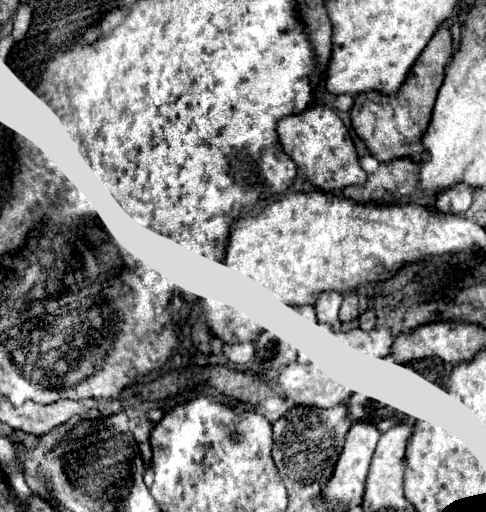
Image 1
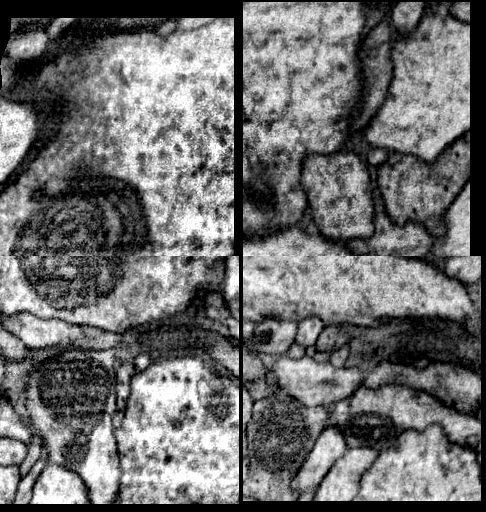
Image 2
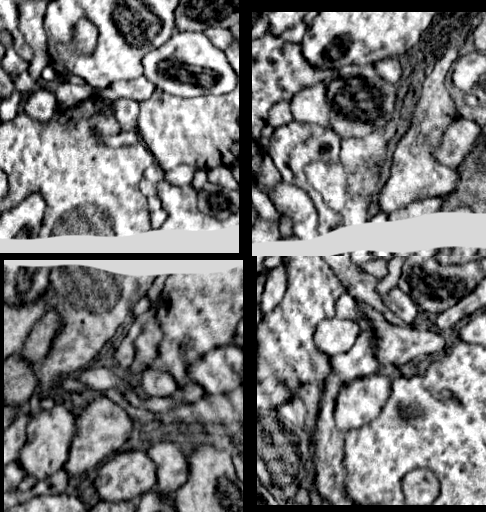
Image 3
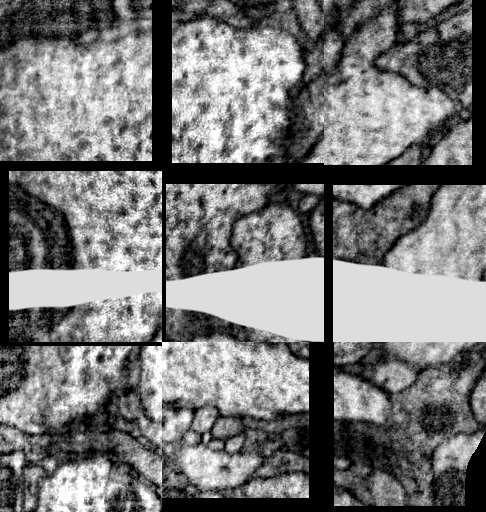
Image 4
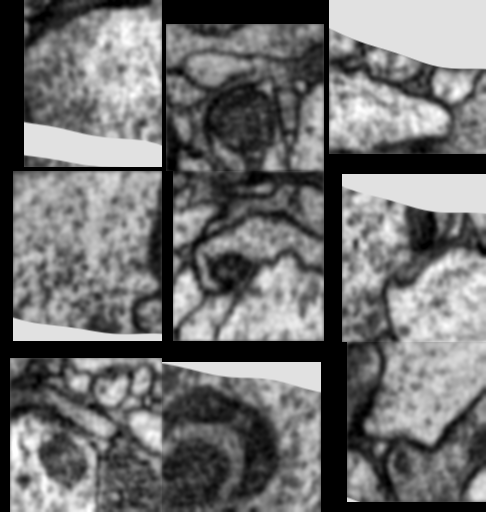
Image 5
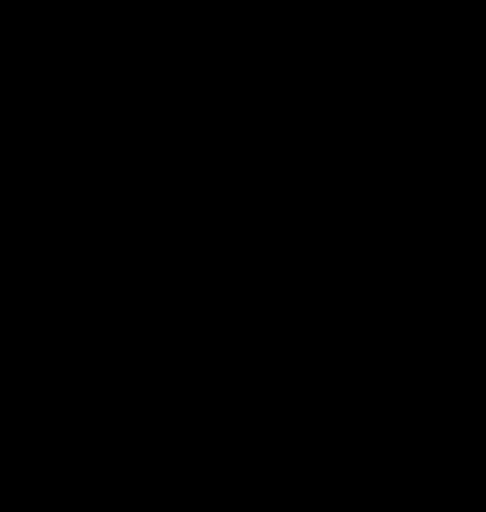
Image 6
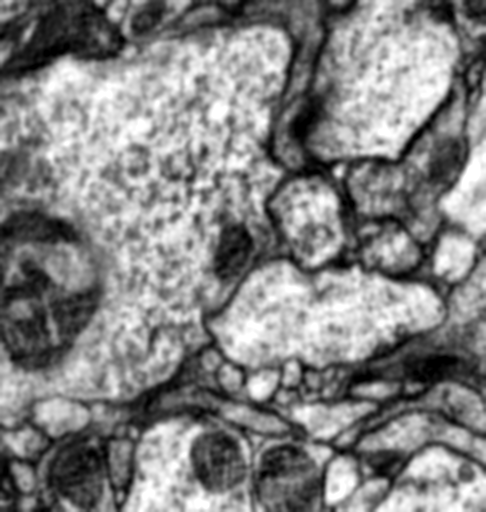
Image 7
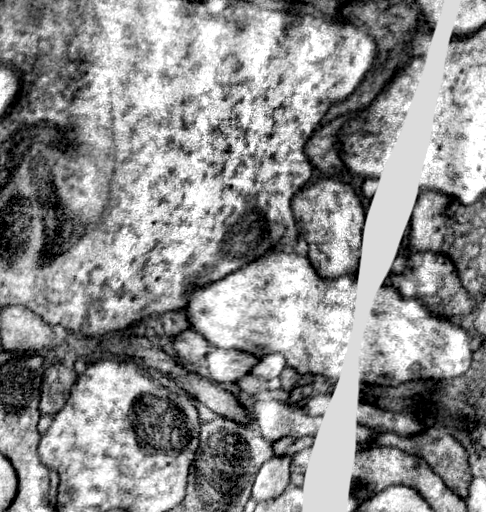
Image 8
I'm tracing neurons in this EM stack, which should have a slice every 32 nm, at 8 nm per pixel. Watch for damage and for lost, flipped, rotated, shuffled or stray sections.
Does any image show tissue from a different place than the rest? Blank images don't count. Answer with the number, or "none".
3

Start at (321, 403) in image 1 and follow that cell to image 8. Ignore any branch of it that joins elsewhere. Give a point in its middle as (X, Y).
(277, 422)

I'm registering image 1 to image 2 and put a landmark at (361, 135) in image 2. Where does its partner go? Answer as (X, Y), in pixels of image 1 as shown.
(321, 89)

